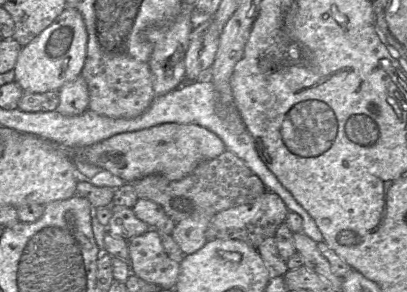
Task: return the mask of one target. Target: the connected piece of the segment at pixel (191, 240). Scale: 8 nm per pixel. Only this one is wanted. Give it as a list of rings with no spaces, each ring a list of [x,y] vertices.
[[[194,214],[176,223],[171,236],[184,255],[197,252],[207,243],[206,230],[212,218],[209,214]]]

